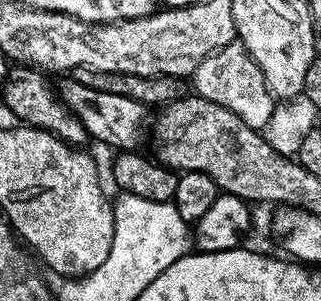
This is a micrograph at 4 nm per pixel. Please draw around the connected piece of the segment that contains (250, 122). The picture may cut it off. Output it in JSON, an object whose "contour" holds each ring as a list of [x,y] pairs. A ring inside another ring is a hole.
{"contour":[[[234,40],[219,52],[207,56],[203,64],[191,75],[191,86],[195,89],[196,97],[206,98],[215,104],[223,104],[239,120],[243,120],[252,130],[260,131],[271,118],[275,105],[273,93],[267,88],[263,80],[263,72],[259,72],[259,64],[247,52],[247,48],[240,41]]]}

